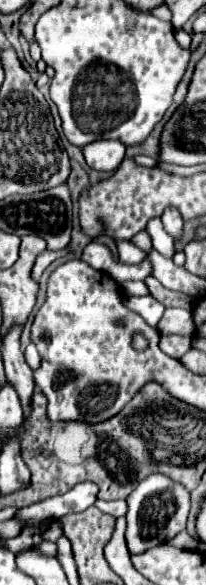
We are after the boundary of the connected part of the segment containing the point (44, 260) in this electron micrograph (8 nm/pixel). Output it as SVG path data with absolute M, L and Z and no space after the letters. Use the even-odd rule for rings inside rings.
M62 249L62 251L44 251L44 253L36 259L36 263L34 263L34 269L32 269L34 279L38 281L38 277L42 275L42 271L44 271L56 257L60 257L60 255L66 255L66 249Z

